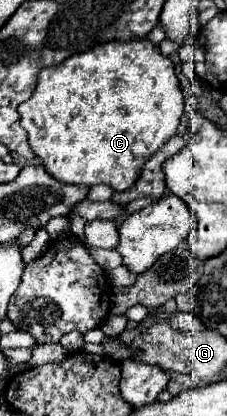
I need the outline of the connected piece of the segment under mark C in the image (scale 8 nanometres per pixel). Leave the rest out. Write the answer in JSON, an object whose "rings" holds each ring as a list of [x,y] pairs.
{"rings":[[[140,37],[140,39],[132,39],[132,41],[108,41],[108,43],[96,45],[96,47],[88,49],[80,55],[74,55],[74,57],[66,59],[64,63],[58,63],[56,67],[42,69],[38,75],[38,83],[36,83],[32,97],[28,101],[20,103],[18,113],[20,113],[20,125],[28,133],[28,141],[30,141],[32,151],[42,159],[46,171],[52,177],[56,177],[62,183],[74,183],[74,185],[86,185],[88,187],[104,183],[104,185],[114,187],[116,191],[126,191],[138,179],[140,169],[144,165],[144,159],[148,159],[148,155],[154,155],[164,145],[164,139],[172,137],[178,131],[180,117],[182,117],[182,91],[180,91],[172,61],[166,55],[162,55],[160,47],[150,43],[148,37]]]}

